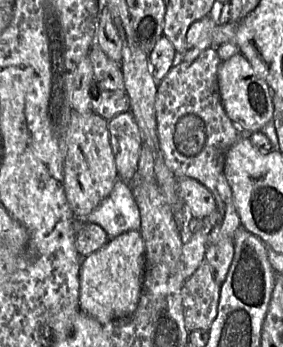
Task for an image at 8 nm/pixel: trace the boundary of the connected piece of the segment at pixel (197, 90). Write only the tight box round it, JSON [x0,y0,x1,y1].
[155,45,244,243]

